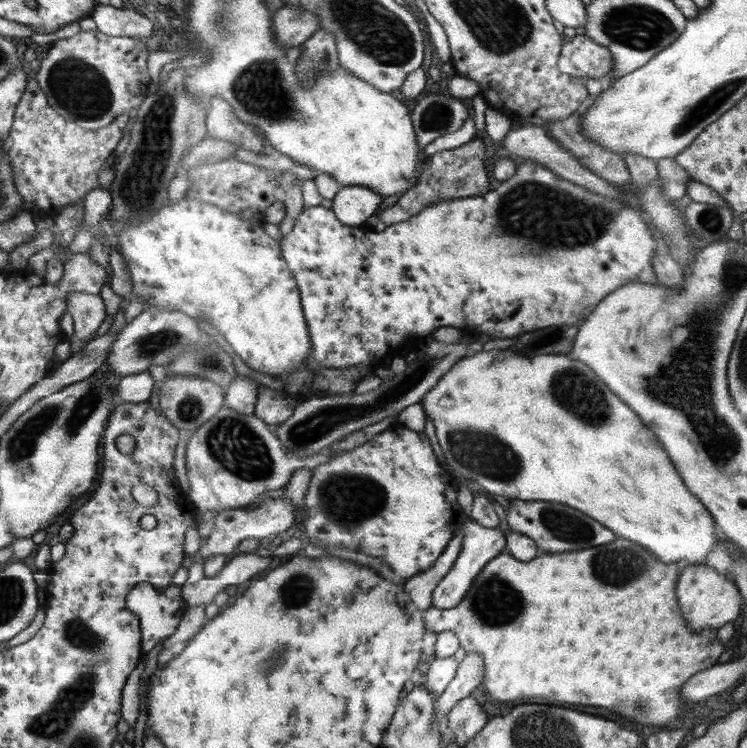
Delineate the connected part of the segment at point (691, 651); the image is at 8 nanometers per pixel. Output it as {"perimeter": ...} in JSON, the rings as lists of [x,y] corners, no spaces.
{"perimeter":[[[618,538],[616,542],[606,544],[606,546],[594,546],[594,548],[578,550],[578,552],[562,552],[562,554],[541,552],[526,562],[516,560],[510,553],[503,551],[486,563],[458,606],[449,609],[432,606],[428,610],[421,611],[421,619],[426,631],[432,630],[436,634],[452,631],[459,638],[459,643],[466,653],[478,654],[485,660],[485,675],[481,684],[486,686],[486,693],[490,698],[496,698],[502,702],[516,700],[516,698],[546,698],[550,704],[556,704],[556,706],[562,706],[562,704],[602,706],[616,714],[622,712],[624,718],[636,724],[667,728],[668,724],[674,722],[675,719],[678,720],[682,711],[686,712],[686,708],[690,705],[690,702],[687,704],[681,697],[682,685],[697,672],[718,663],[718,659],[728,647],[717,639],[717,629],[691,631],[687,627],[687,622],[683,619],[683,614],[678,608],[678,600],[676,600],[676,578],[678,577],[676,564],[664,564],[664,562],[660,564],[660,560],[654,554],[650,554],[646,548],[642,548],[640,544],[632,544],[630,540],[624,540],[624,538]]]}

